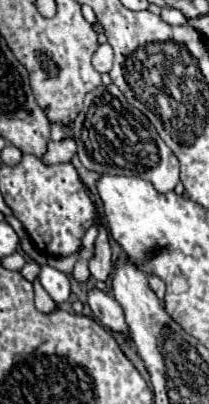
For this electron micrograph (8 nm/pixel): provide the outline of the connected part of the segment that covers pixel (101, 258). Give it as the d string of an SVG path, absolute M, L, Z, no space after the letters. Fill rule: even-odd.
M95 213L95 223L97 223L97 229L99 229L99 235L95 239L93 257L89 261L89 271L97 281L105 281L111 275L111 269L113 269L111 247L109 247L109 239L107 239L107 229L105 229L105 225L101 225L99 213Z

